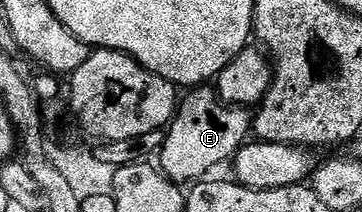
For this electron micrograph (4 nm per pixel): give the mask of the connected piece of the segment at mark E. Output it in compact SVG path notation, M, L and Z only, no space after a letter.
M199 86L187 91L181 97L165 133L167 136L162 144L161 171L179 186L201 181L225 160L226 163L233 161L234 155L247 143L251 132L251 113L245 108L231 108L229 104L222 103L213 87Z

